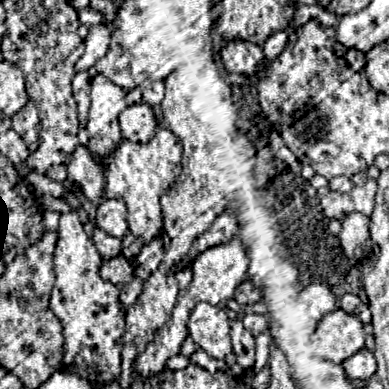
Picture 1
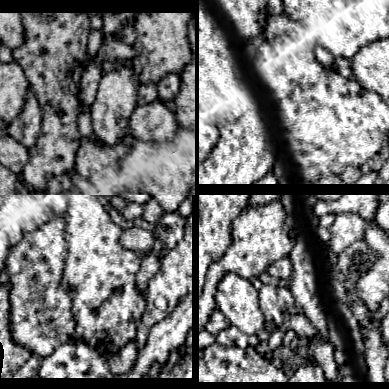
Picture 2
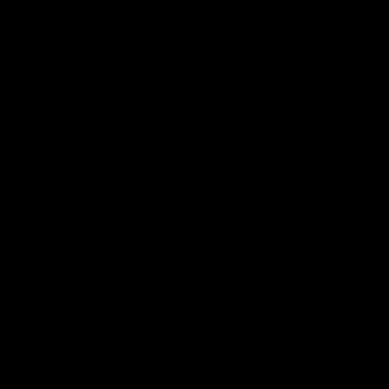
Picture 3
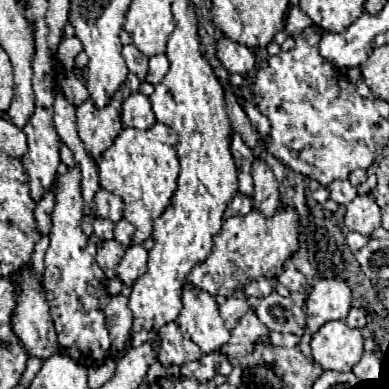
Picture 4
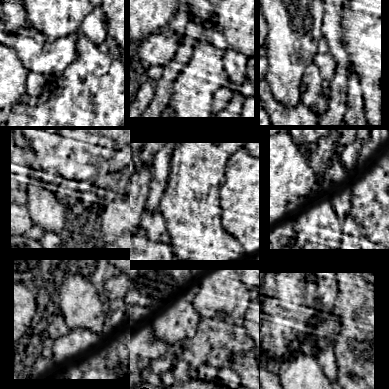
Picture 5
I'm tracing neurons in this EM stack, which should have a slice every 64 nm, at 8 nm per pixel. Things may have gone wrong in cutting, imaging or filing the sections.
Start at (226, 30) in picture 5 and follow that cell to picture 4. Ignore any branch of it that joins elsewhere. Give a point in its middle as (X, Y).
(150, 22)

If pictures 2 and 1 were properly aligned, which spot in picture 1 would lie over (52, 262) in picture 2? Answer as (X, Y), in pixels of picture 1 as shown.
(40, 288)

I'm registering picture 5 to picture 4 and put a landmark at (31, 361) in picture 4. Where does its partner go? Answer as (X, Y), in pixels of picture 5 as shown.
(333, 363)

